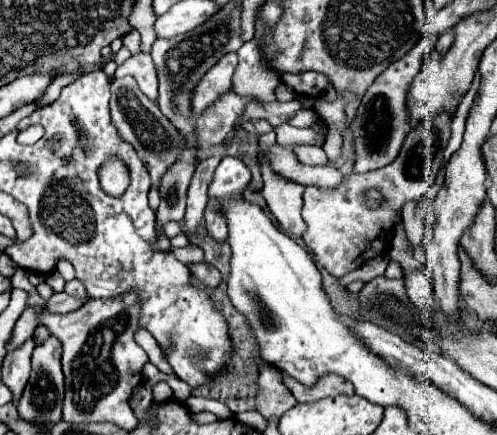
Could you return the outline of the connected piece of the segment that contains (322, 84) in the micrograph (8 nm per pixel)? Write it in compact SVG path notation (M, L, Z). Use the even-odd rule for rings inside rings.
M308 71L308 73L298 73L298 75L294 75L294 73L284 73L284 75L282 75L282 83L286 83L288 87L292 87L294 93L298 93L298 95L308 95L308 97L320 97L322 91L326 89L326 85L330 85L324 75L312 73L312 71Z

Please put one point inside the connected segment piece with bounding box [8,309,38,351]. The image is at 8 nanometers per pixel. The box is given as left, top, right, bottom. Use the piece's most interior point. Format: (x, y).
(28, 322)

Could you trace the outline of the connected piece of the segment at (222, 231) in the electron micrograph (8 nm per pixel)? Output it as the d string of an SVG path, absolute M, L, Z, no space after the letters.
M210 201L210 203L206 205L204 219L206 219L206 229L208 229L208 235L210 235L214 241L218 241L218 243L226 241L226 237L228 237L226 219L220 215L218 205L214 205L214 201Z

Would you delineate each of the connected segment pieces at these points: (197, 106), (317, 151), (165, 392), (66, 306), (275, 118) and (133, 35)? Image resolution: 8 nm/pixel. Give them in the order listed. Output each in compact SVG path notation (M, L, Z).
M230 53L222 57L206 75L202 75L198 87L194 87L194 115L200 115L210 103L214 103L222 93L230 89L236 63L236 53Z
M300 145L294 147L294 153L300 157L300 161L306 161L308 165L322 165L328 163L326 153L320 147L310 147L310 145Z
M158 383L158 385L152 387L152 396L153 402L162 403L162 401L166 401L166 399L172 397L172 391L170 391L168 383Z
M54 293L54 295L48 299L48 309L50 309L52 313L64 315L64 313L70 313L70 311L82 307L88 299L90 299L90 297L80 299L80 297L70 297L70 295L66 295L66 293Z
M297 99L274 103L258 103L258 101L250 101L246 105L244 115L236 121L236 129L240 127L240 123L244 123L246 119L266 119L272 127L278 127L282 123L286 123L298 109L302 109L302 105L298 103Z
M132 30L130 33L122 37L123 44L127 44L127 48L132 54L138 54L141 52L140 48L140 34L136 30Z

